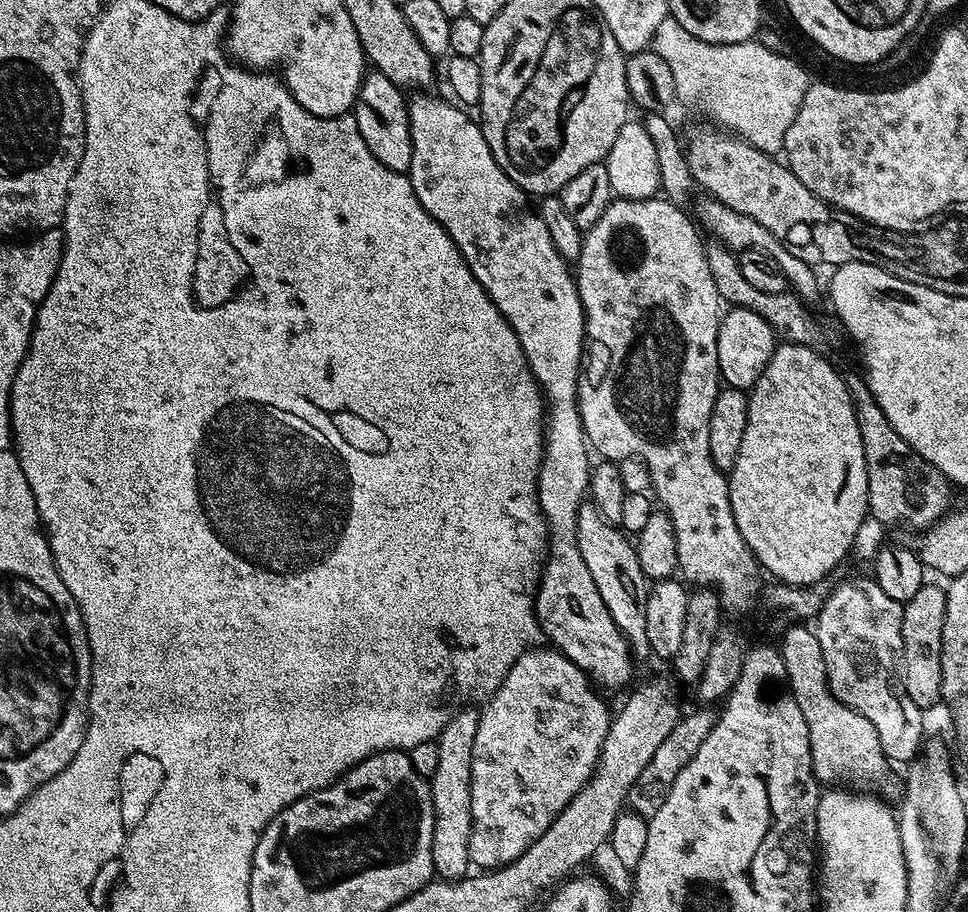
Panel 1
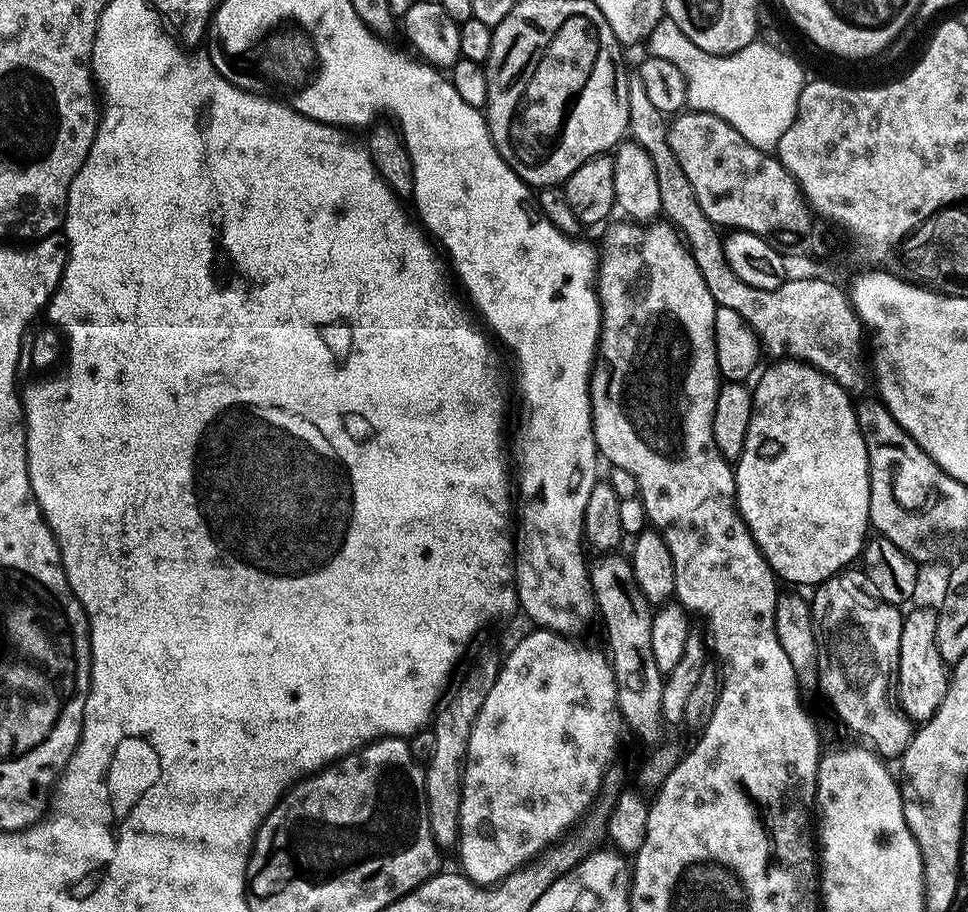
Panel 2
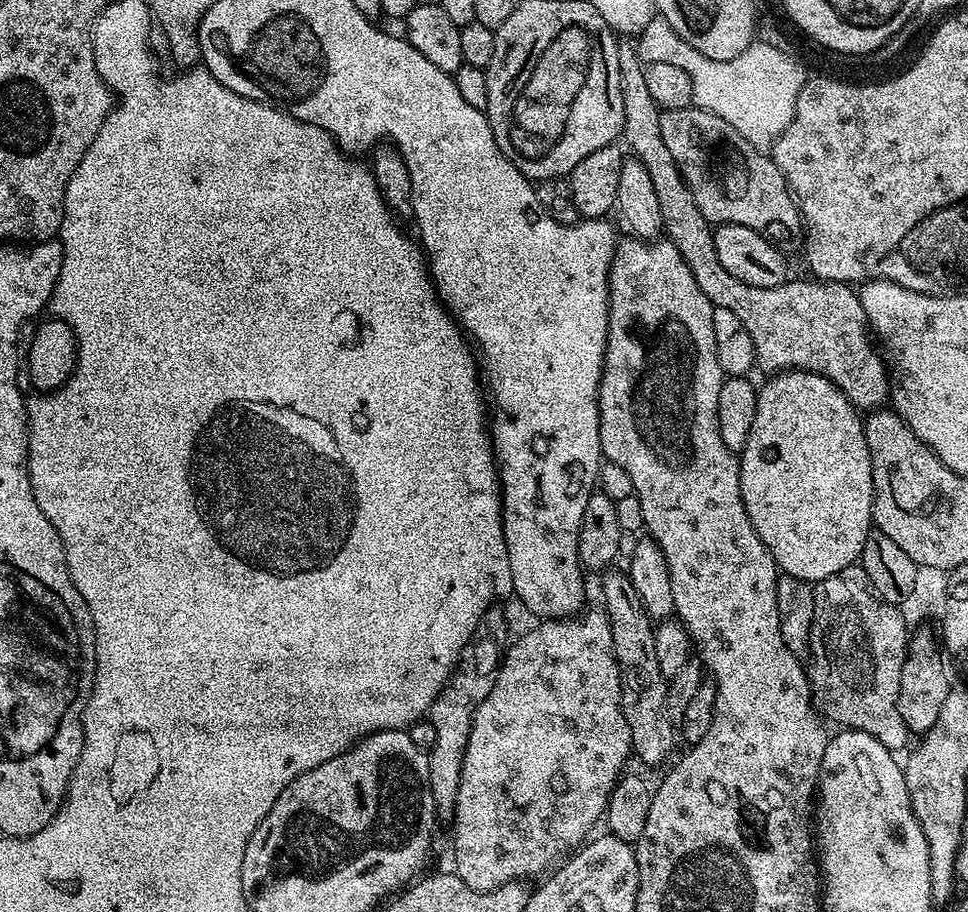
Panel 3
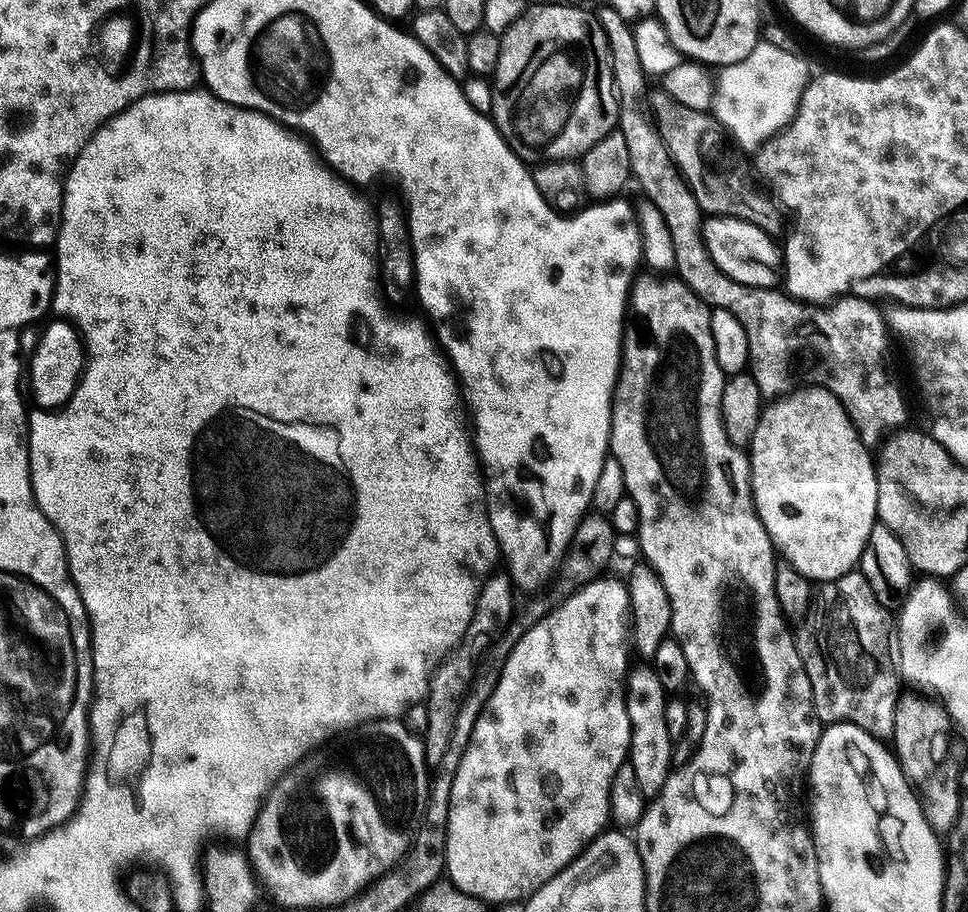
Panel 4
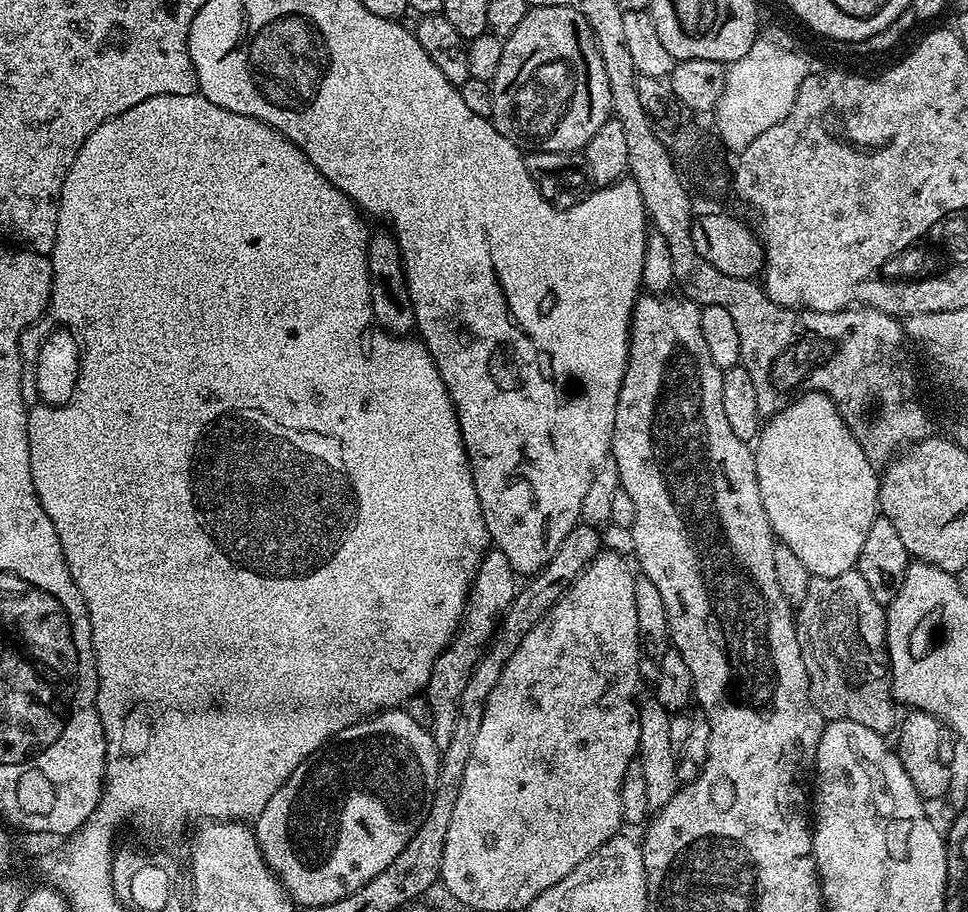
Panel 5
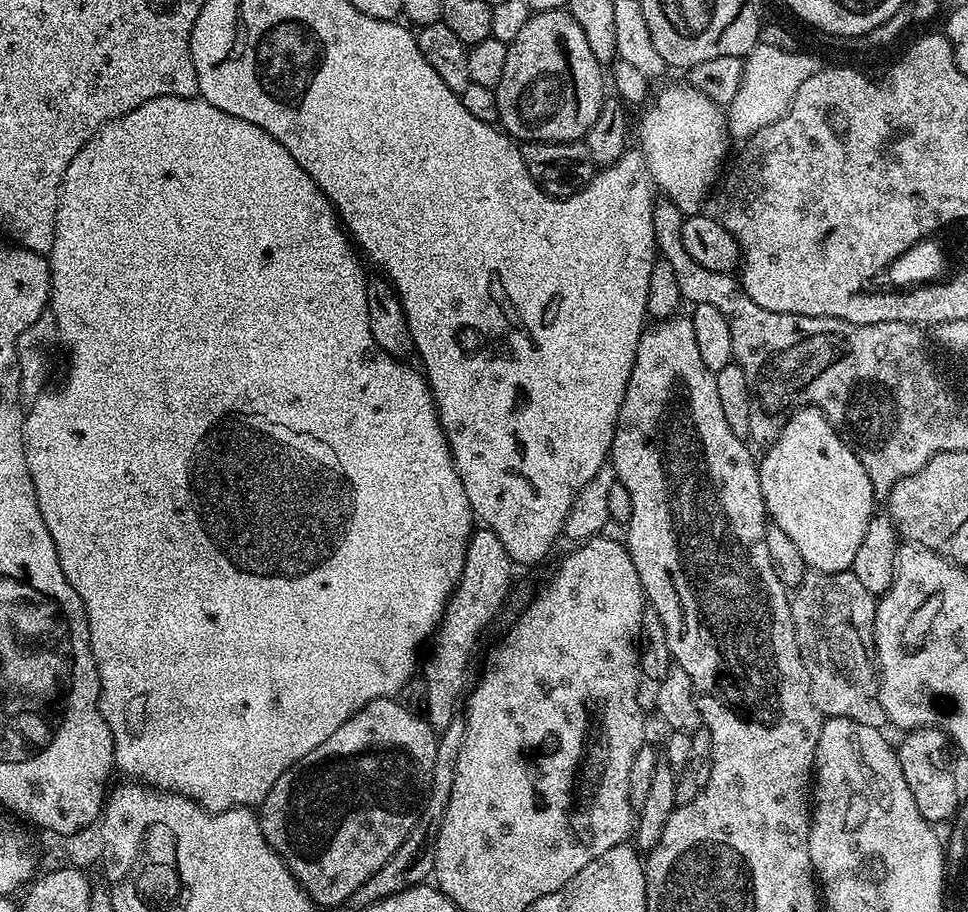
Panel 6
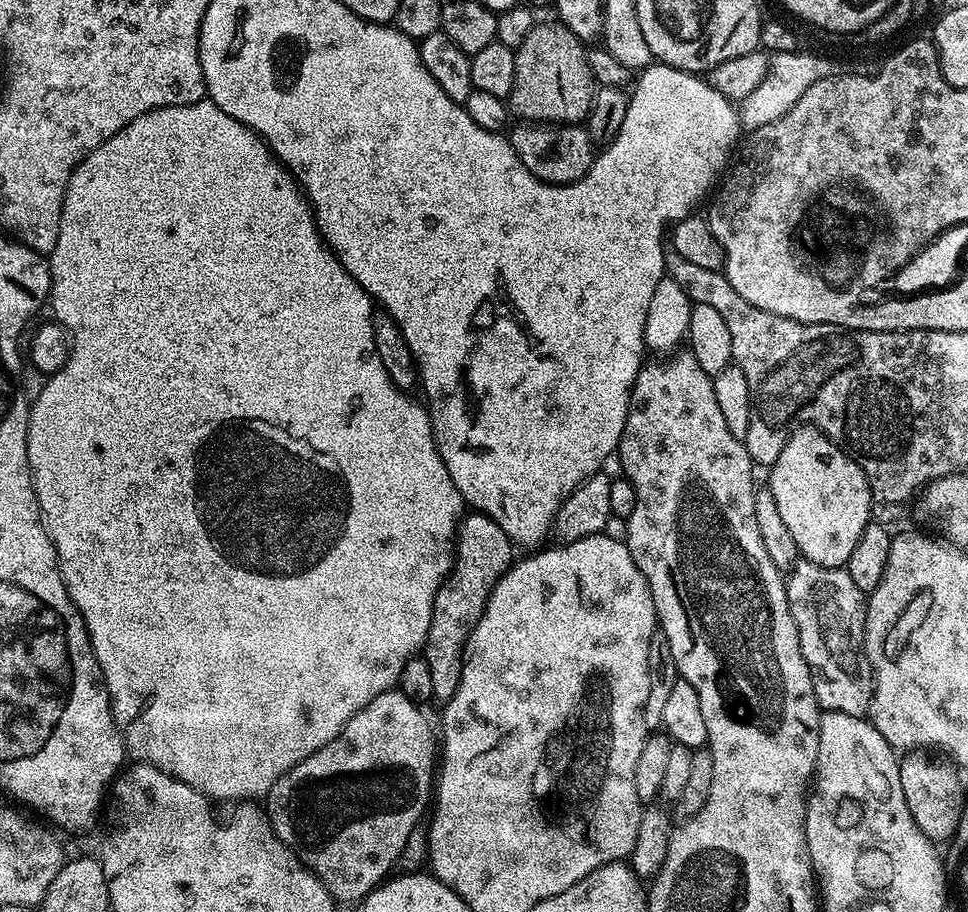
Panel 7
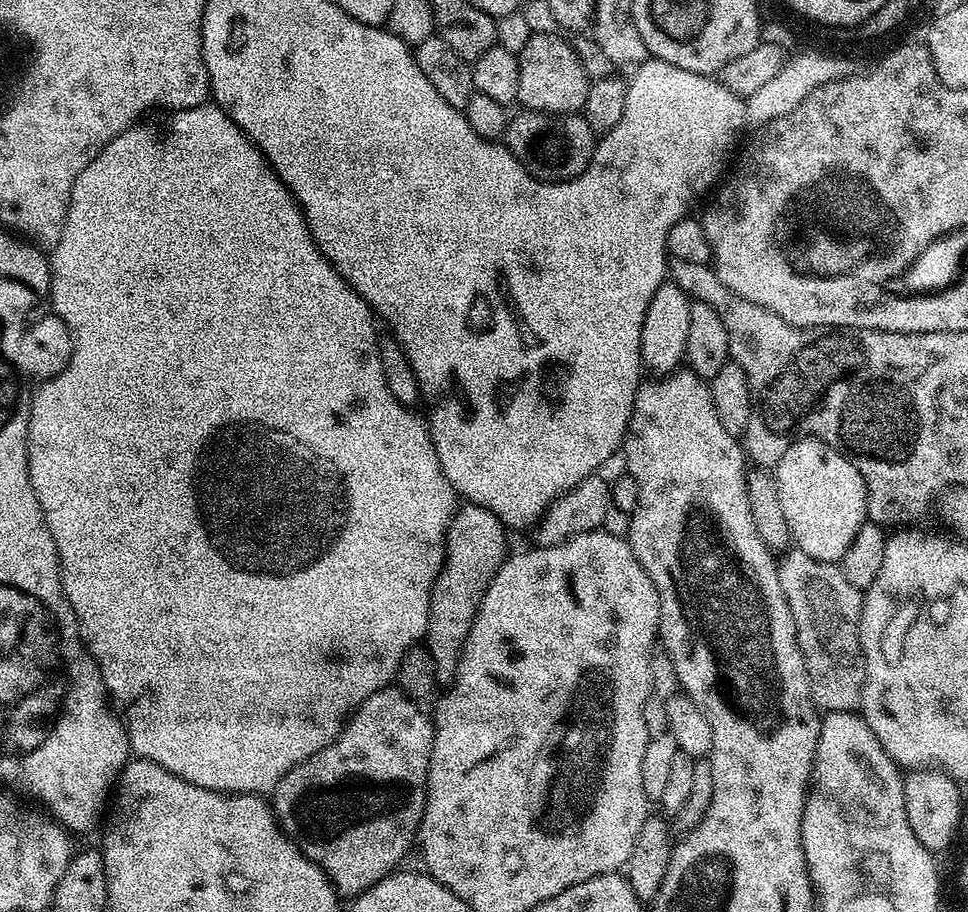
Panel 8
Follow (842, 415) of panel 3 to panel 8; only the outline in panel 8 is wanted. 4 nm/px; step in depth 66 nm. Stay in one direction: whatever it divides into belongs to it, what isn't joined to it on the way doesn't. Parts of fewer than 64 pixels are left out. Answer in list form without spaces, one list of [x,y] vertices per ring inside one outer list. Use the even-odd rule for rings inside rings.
[[[801,438],[780,459],[774,475],[792,544],[815,560],[843,560],[868,514],[868,487],[851,460],[821,440]]]

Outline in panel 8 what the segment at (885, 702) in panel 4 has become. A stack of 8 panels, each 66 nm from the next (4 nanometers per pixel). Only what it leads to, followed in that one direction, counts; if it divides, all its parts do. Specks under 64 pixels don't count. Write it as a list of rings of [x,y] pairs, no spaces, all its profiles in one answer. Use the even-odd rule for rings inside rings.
[[[799,550],[783,553],[778,571],[780,589],[792,611],[796,640],[804,655],[813,702],[825,713],[856,712],[866,679],[866,661],[860,651],[860,619],[864,609],[861,589],[850,586],[846,574],[835,563],[815,560]]]

